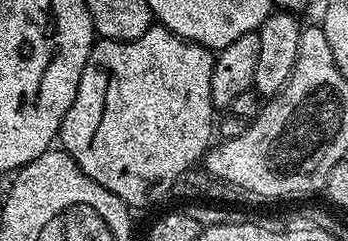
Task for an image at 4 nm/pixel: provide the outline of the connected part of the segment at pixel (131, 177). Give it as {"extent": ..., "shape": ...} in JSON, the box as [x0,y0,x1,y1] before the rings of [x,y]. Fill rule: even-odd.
{"extent":[59,24,214,208],"shape":[[[153,24],[149,30],[142,32],[142,36],[138,36],[138,40],[115,42],[109,38],[100,38],[93,45],[90,56],[86,60],[86,68],[82,68],[82,80],[78,84],[74,104],[70,104],[70,108],[60,125],[59,145],[74,159],[80,170],[86,172],[98,184],[102,184],[102,188],[114,192],[114,196],[118,196],[130,208],[148,206],[151,202],[158,201],[164,193],[167,195],[171,191],[172,185],[181,176],[182,172],[195,167],[210,149],[210,143],[214,138],[214,118],[212,122],[214,107],[210,100],[210,76],[212,75],[213,57],[213,51],[206,49],[205,46],[199,46],[196,42],[188,42],[185,38],[178,37],[177,34],[170,32],[165,26],[159,24]]]}

